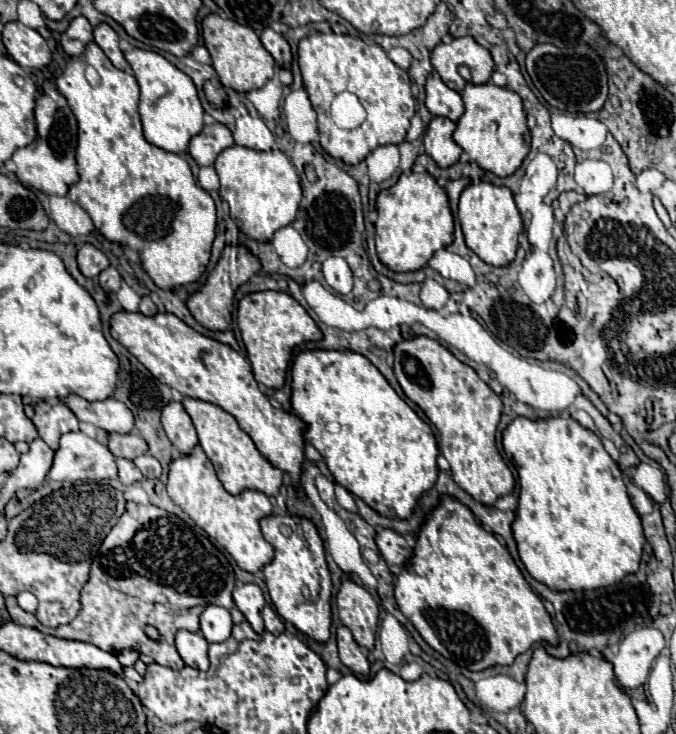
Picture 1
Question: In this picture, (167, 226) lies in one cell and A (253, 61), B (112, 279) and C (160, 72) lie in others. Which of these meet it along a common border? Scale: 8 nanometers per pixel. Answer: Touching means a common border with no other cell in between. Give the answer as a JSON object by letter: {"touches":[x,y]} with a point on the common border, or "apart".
{"A":"apart","B":"apart","C":{"touches":[141,123]}}

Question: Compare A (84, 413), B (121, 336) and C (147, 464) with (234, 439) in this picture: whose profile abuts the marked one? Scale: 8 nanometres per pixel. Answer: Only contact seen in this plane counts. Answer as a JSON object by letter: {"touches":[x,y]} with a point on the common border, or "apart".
{"A":"apart","B":{"touches":[242,429]},"C":"apart"}

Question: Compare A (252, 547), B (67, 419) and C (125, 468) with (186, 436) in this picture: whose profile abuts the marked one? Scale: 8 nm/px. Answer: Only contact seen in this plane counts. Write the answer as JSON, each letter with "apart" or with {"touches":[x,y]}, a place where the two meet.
{"A":{"touches":[188,452]},"B":"apart","C":"apart"}

